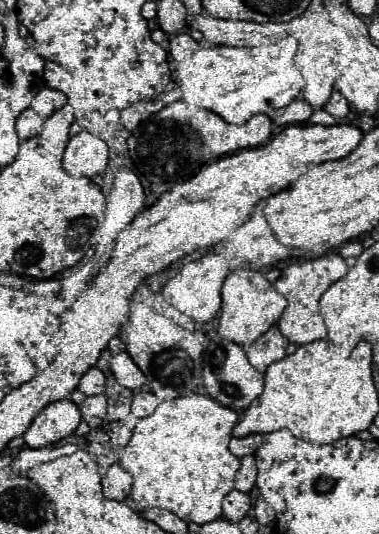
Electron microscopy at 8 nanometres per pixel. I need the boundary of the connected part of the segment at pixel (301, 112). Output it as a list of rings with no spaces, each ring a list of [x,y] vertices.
[[[294,100],[292,104],[288,104],[282,110],[276,110],[272,120],[276,124],[306,124],[314,114],[312,104],[308,104],[306,100]]]

